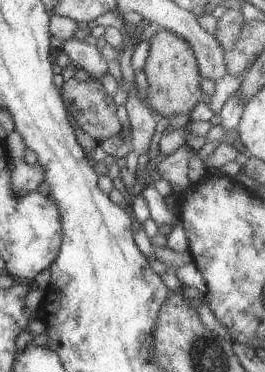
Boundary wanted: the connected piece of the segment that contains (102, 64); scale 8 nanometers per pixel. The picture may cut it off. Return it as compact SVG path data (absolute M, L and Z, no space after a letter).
M72 38L58 44L63 46L64 54L71 60L73 66L82 68L90 77L101 82L107 73L107 62L102 58L99 49Z

